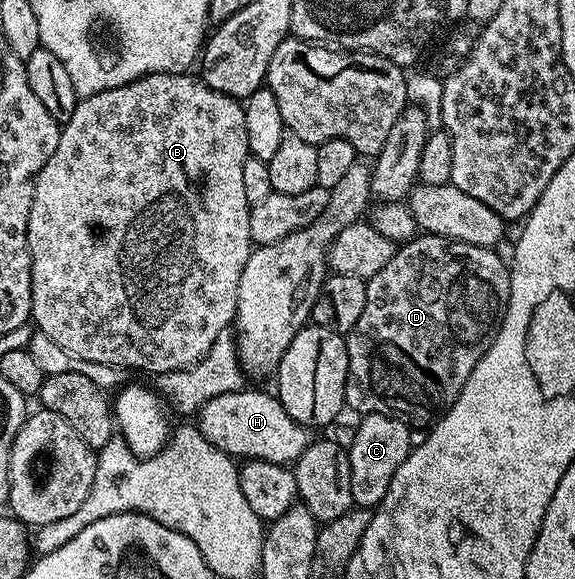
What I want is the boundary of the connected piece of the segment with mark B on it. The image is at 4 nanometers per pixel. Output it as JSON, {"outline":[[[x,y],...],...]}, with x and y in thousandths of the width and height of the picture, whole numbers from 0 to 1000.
{"outline":[[[270,124],[259,131],[240,135],[224,145],[214,145],[191,155],[177,155],[162,166],[148,166],[134,178],[129,197],[104,223],[101,252],[94,252],[94,266],[73,287],[73,294],[63,309],[59,321],[59,342],[52,356],[52,383],[49,385],[49,423],[52,425],[52,446],[56,447],[56,544],[54,558],[61,561],[68,573],[94,584],[101,598],[122,604],[122,611],[136,611],[136,618],[150,618],[157,625],[177,625],[191,629],[203,639],[216,636],[238,636],[243,642],[264,642],[277,646],[280,642],[301,642],[311,636],[329,636],[332,629],[344,627],[353,615],[362,610],[365,598],[372,598],[372,584],[379,577],[398,572],[405,565],[410,551],[410,530],[414,528],[414,497],[421,478],[423,461],[428,459],[430,447],[435,446],[442,423],[438,406],[435,404],[435,370],[438,361],[428,342],[428,326],[421,316],[421,290],[428,287],[435,264],[431,261],[431,238],[428,225],[428,197],[419,174],[405,166],[386,162],[372,155],[363,145],[355,143],[353,136],[334,133],[334,128],[315,128],[311,124]]]}

